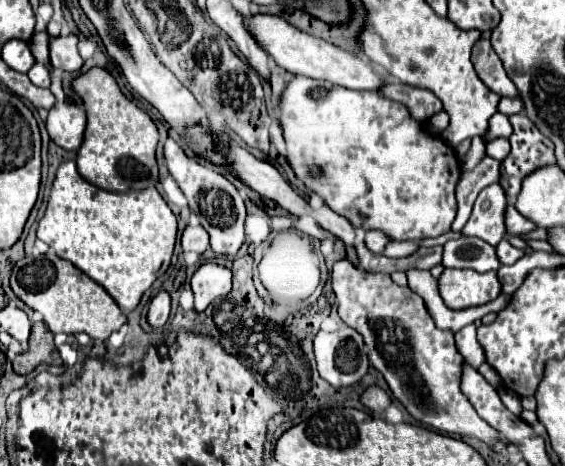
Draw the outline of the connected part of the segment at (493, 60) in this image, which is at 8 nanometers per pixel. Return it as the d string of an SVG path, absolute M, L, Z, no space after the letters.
M479 39L473 45L473 53L471 53L471 61L475 65L475 71L479 75L479 79L495 93L505 95L505 97L517 97L517 87L515 83L507 77L503 63L499 59L499 55L495 53L495 49L491 47L489 39Z

